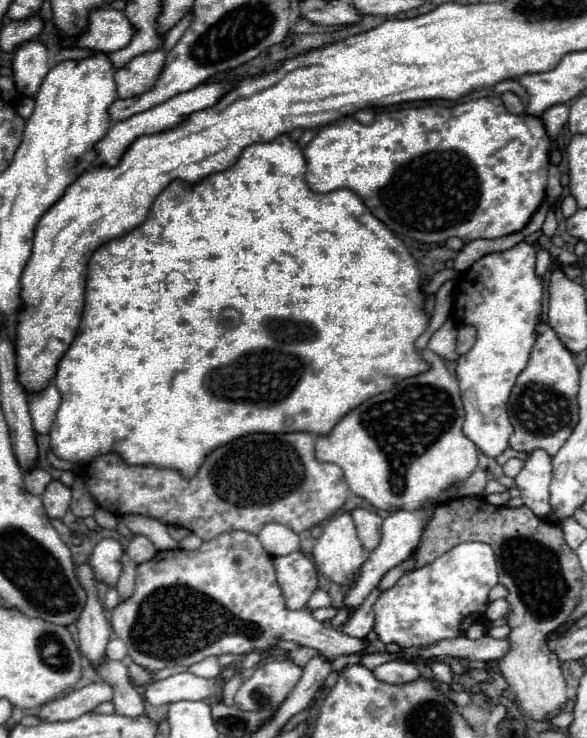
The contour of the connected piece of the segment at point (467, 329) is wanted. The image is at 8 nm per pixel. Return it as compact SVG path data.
M463 325L463 327L459 329L459 337L457 337L457 351L459 351L459 353L467 353L467 351L473 347L475 337L477 337L475 325Z

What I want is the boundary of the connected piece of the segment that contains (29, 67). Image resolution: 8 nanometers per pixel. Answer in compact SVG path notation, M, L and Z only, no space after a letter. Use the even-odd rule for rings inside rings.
M27 41L17 47L11 69L17 91L25 97L35 97L49 71L45 45L41 41Z

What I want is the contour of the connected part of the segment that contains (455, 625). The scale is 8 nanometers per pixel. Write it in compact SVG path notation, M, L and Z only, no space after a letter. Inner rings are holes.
M459 543L445 555L437 557L433 563L419 567L415 571L405 573L391 589L383 591L375 603L375 627L379 641L397 643L399 647L429 647L443 639L453 639L465 635L467 627L477 619L483 617L489 607L489 591L499 583L497 577L497 561L491 545L487 543Z

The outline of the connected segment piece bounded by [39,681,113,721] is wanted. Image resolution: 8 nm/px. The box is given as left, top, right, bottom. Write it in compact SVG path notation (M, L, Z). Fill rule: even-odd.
M101 681L95 685L87 685L83 689L71 691L65 697L53 699L51 703L39 709L39 717L43 717L45 721L69 721L85 713L91 713L97 705L111 699L113 699L113 687Z

